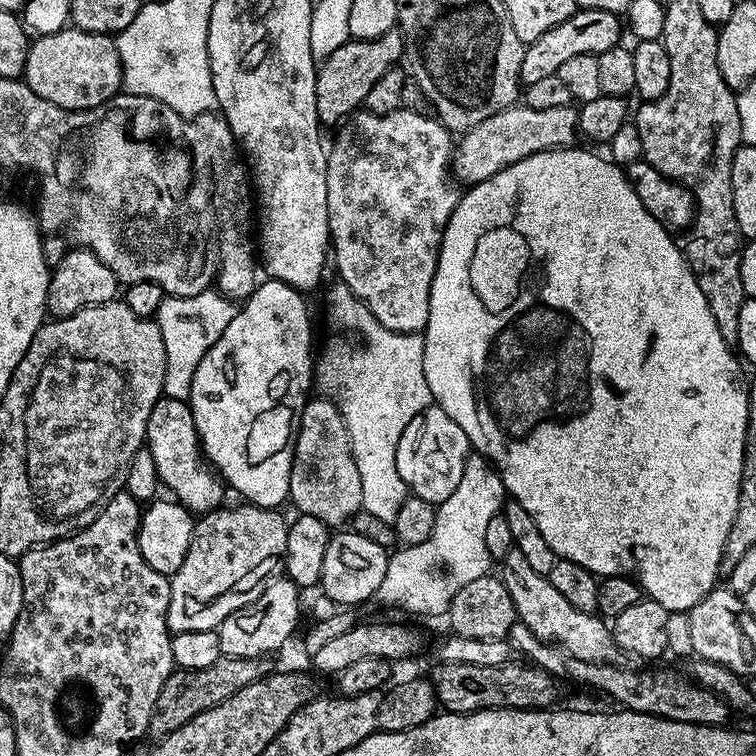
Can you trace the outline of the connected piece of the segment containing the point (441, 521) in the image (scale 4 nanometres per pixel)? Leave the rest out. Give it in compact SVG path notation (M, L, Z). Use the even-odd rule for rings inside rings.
M470 454L454 494L450 494L450 498L437 507L434 534L430 534L426 542L411 545L407 549L410 567L425 564L428 568L446 568L448 580L441 584L396 584L396 564L390 562L386 566L386 578L382 578L382 586L378 586L375 599L392 608L413 612L416 616L443 617L454 594L458 594L466 582L474 582L474 578L489 575L491 568L488 567L493 567L494 561L490 550L486 550L486 526L490 518L501 515L505 503L506 493L499 472L483 456Z

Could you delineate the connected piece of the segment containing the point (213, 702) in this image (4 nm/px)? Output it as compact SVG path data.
M220 656L218 662L210 666L202 666L202 670L173 671L168 681L162 686L158 694L158 702L154 702L154 710L150 714L148 732L153 737L169 736L178 726L186 726L190 718L202 714L202 710L210 710L218 706L218 702L226 702L230 694L238 694L238 690L246 690L254 682L273 671L271 659L255 656L254 658L234 658L233 656Z

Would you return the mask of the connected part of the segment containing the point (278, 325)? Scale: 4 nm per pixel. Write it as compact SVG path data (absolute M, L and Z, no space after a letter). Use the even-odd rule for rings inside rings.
M281 280L265 281L257 283L230 326L222 330L222 338L198 362L187 402L194 414L201 449L225 485L247 503L279 509L280 503L288 500L290 490L294 429L309 399L308 387L311 389L314 384L314 348L312 352L312 320L308 317L305 293Z

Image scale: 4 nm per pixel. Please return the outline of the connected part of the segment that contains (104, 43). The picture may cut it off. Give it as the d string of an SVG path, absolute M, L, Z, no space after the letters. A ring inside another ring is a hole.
M65 26L57 33L36 36L29 43L22 79L38 98L46 98L46 102L54 102L54 106L75 112L108 103L124 83L115 39L71 26Z

